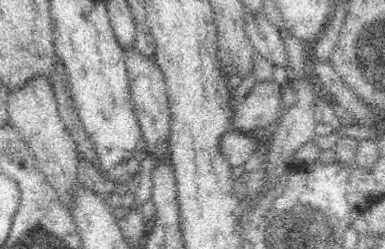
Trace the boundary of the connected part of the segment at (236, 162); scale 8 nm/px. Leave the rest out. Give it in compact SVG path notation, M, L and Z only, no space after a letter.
M231 129L229 133L222 136L219 140L220 153L224 160L230 165L230 170L243 167L255 150L258 135L238 132Z

